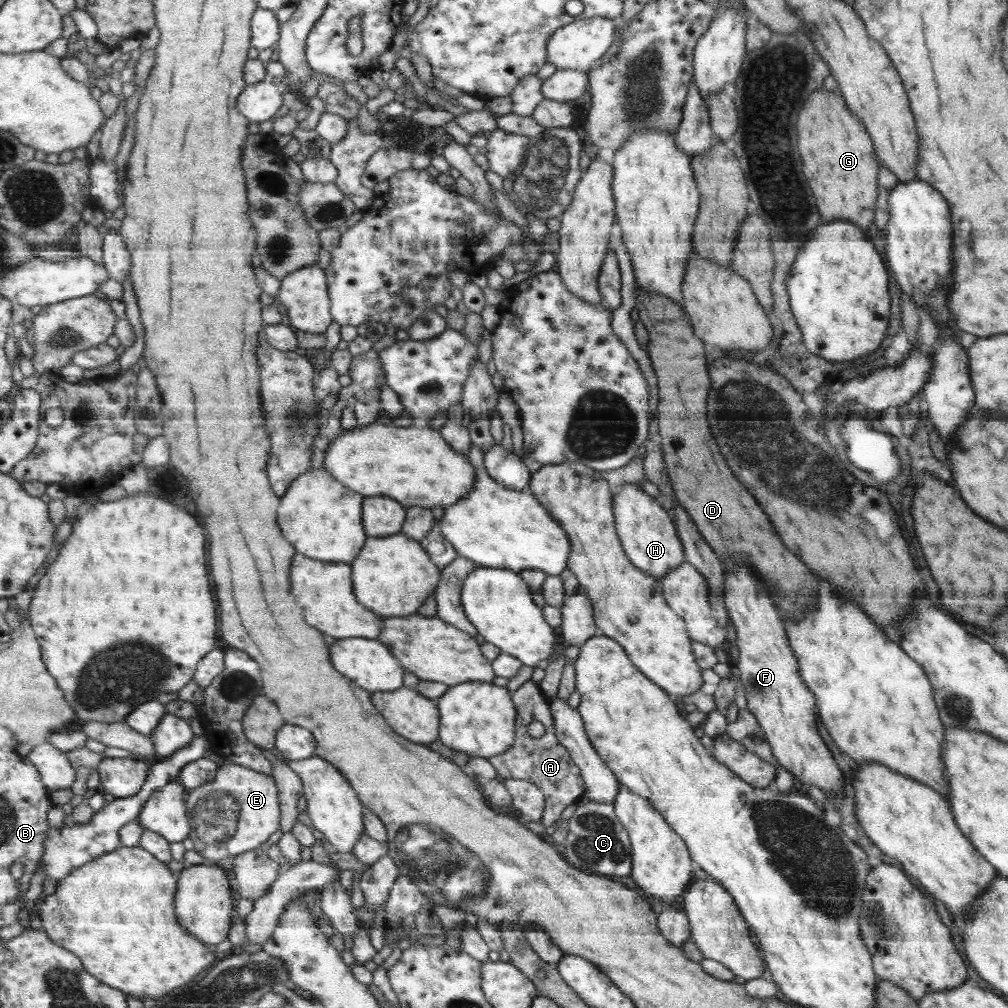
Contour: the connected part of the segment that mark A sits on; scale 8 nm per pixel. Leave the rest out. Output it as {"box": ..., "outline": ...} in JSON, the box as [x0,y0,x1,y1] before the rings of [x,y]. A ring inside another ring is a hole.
{"box":[487,693,585,827],"outline":[[[516,693],[512,694],[512,702],[516,707],[516,726],[515,737],[512,748],[508,752],[492,756],[487,760],[492,764],[497,777],[500,780],[517,779],[529,781],[534,784],[543,794],[545,806],[541,817],[541,823],[544,827],[554,825],[554,820],[560,818],[562,810],[574,805],[576,798],[585,792],[582,778],[580,778],[580,769],[576,762],[572,760],[572,754],[556,740],[554,734],[554,724],[552,724],[552,715],[546,698],[544,700],[518,700]],[[531,722],[543,722],[545,733],[540,738],[532,737],[528,734],[528,725]]]}

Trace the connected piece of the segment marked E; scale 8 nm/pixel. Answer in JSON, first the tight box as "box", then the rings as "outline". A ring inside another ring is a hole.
{"box":[189,762,281,861],"outline":[[[225,762],[218,777],[209,784],[190,791],[189,820],[193,824],[191,839],[195,849],[212,861],[241,855],[268,844],[281,826],[281,802],[273,776],[255,772],[234,762]]]}

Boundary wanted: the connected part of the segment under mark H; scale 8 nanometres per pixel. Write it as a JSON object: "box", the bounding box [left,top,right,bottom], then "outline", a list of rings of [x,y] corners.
{"box":[614,482,682,580],"outline":[[[640,482],[624,484],[618,488],[618,494],[614,495],[614,512],[616,513],[617,534],[620,544],[624,546],[629,559],[642,571],[650,573],[661,580],[674,568],[681,566],[682,552],[681,538],[676,534],[676,528],[672,520],[668,518],[666,510],[656,502],[656,498],[648,496]]]}

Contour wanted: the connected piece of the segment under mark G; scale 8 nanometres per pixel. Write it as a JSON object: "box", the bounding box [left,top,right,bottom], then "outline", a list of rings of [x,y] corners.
{"box":[798,87,880,230],"outline":[[[820,87],[810,95],[806,108],[802,108],[798,136],[802,136],[806,178],[814,196],[818,196],[818,204],[822,204],[822,218],[850,218],[850,221],[868,230],[872,224],[872,208],[878,197],[876,176],[880,159],[861,117],[848,107],[843,96]]]}

